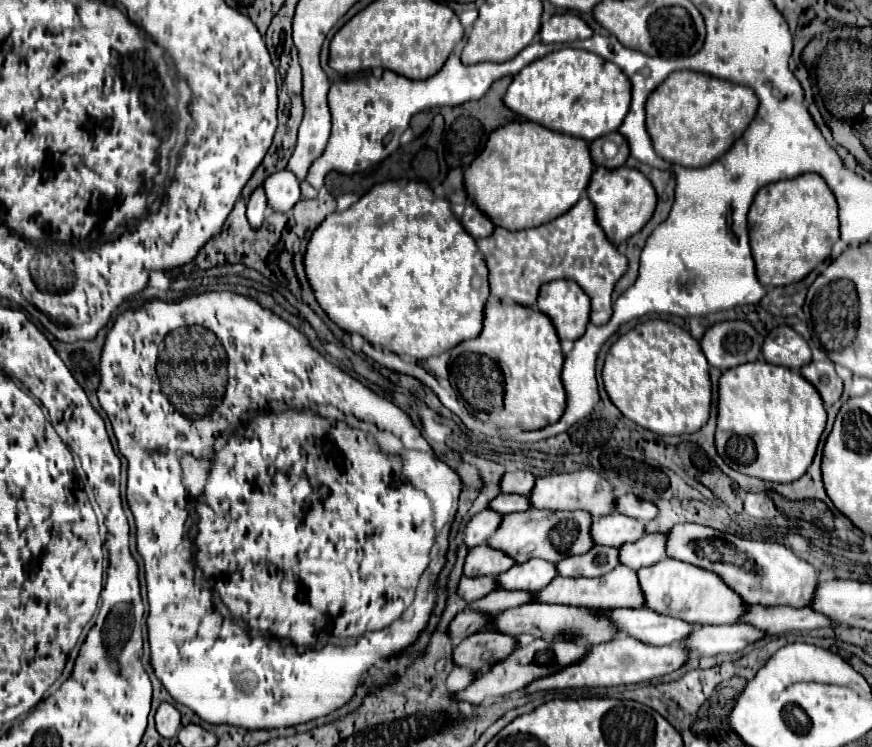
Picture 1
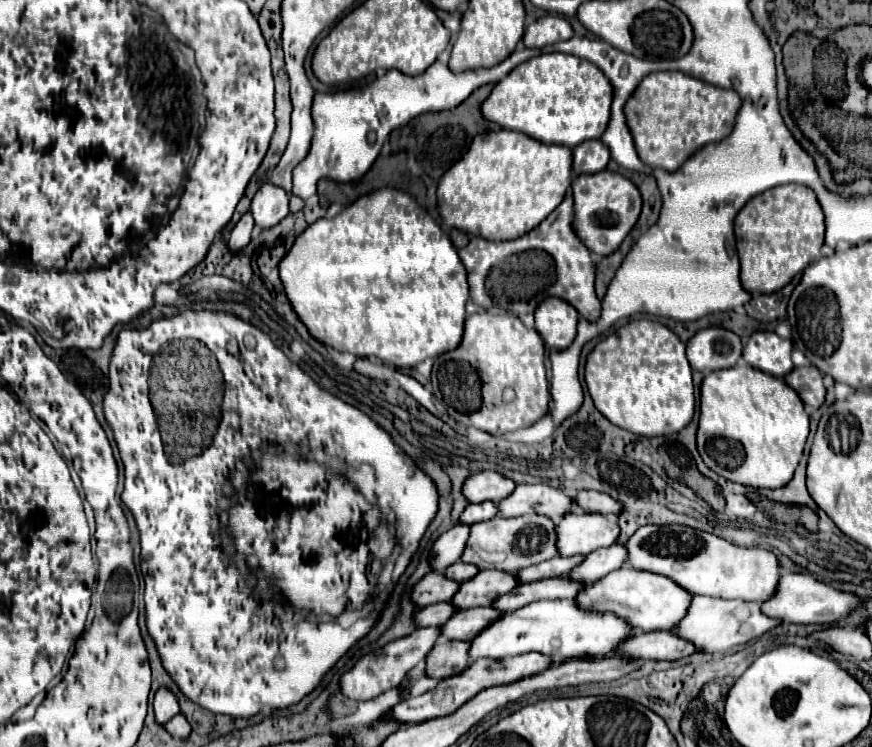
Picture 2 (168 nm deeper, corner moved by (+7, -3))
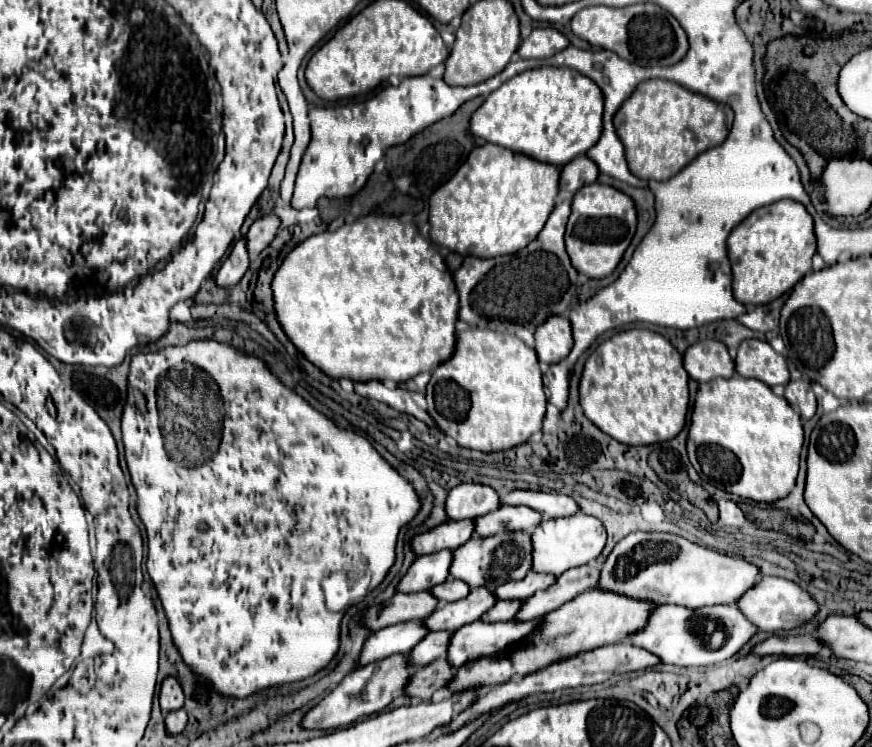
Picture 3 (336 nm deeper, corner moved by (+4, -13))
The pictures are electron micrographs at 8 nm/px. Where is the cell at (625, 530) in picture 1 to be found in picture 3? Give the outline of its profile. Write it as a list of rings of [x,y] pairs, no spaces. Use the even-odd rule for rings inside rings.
[[[576,513],[560,519],[542,519],[542,523],[532,531],[532,569],[536,573],[552,573],[558,577],[572,567],[594,561],[602,553],[604,545],[606,529],[596,517]]]

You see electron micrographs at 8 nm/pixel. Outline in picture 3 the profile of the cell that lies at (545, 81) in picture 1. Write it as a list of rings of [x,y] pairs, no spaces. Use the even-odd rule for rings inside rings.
[[[538,67],[512,77],[508,83],[492,91],[488,99],[474,111],[470,119],[470,133],[498,147],[530,155],[532,159],[538,159],[542,163],[562,167],[570,159],[584,155],[588,147],[596,145],[602,131],[602,111],[604,111],[604,95],[600,87],[592,83],[592,79],[568,67]]]

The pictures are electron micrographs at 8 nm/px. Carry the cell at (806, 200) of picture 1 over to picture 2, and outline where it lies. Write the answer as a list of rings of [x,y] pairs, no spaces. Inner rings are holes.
[[[789,183],[749,199],[735,217],[735,237],[745,291],[775,293],[819,259],[825,243],[825,215],[817,195],[807,185]]]

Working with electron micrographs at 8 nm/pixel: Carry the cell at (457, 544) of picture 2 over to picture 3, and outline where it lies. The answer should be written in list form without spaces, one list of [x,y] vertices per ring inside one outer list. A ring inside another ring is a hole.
[[[440,551],[424,557],[416,557],[406,575],[400,579],[398,593],[418,593],[428,591],[438,583],[448,579],[448,569],[452,563],[452,551]]]

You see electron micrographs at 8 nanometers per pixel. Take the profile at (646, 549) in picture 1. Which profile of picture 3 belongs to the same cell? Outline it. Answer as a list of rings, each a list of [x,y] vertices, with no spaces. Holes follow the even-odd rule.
[[[592,565],[574,567],[572,571],[566,571],[564,575],[560,575],[556,579],[556,583],[552,587],[548,587],[544,591],[536,591],[536,595],[528,597],[524,601],[524,607],[520,607],[520,611],[516,613],[516,619],[520,619],[520,621],[536,619],[536,617],[542,617],[542,615],[562,607],[564,603],[568,603],[582,591],[596,587],[598,577],[600,577],[600,569],[596,569]]]

